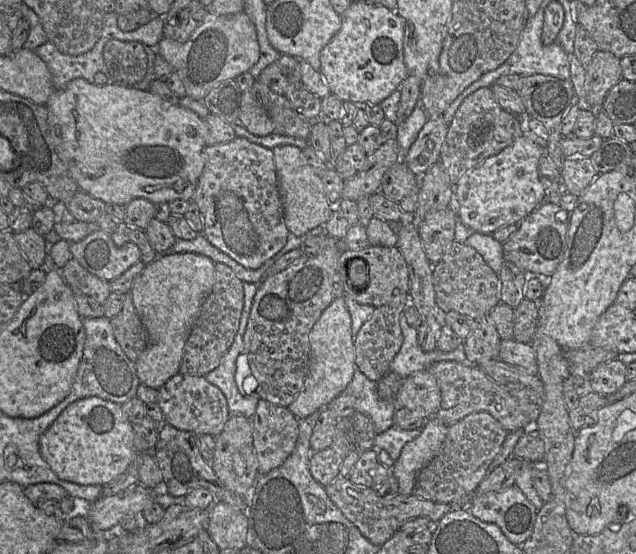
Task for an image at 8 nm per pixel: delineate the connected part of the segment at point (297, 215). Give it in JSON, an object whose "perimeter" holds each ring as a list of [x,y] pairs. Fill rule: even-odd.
{"perimeter":[[[283,145],[274,148],[273,152],[289,232],[303,236],[316,227],[325,226],[338,204],[331,204],[327,199],[322,178],[308,163],[303,150],[294,145]]]}

